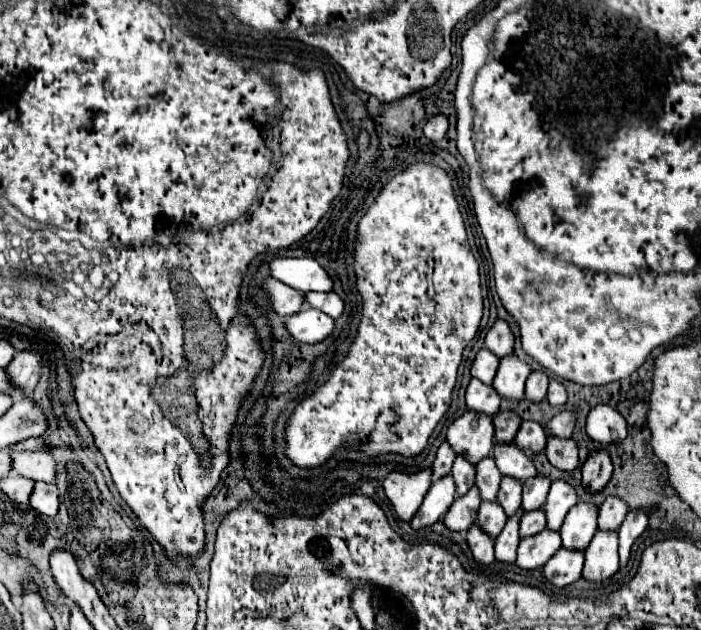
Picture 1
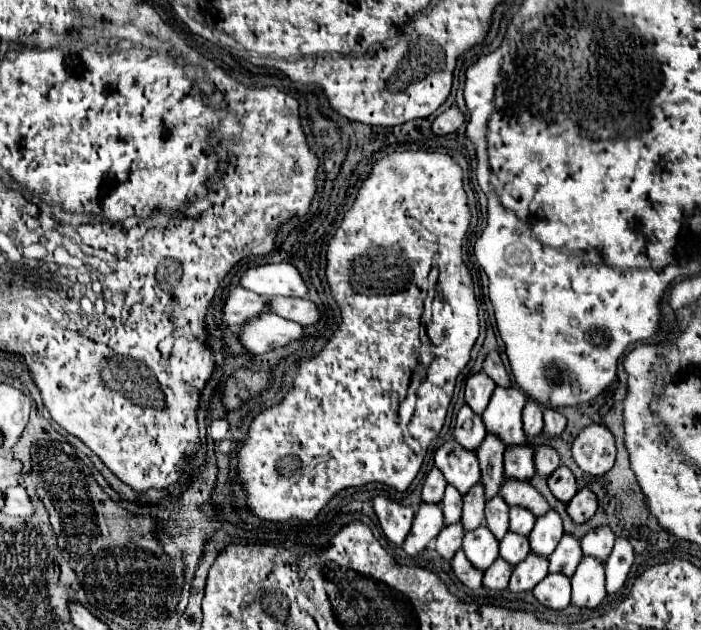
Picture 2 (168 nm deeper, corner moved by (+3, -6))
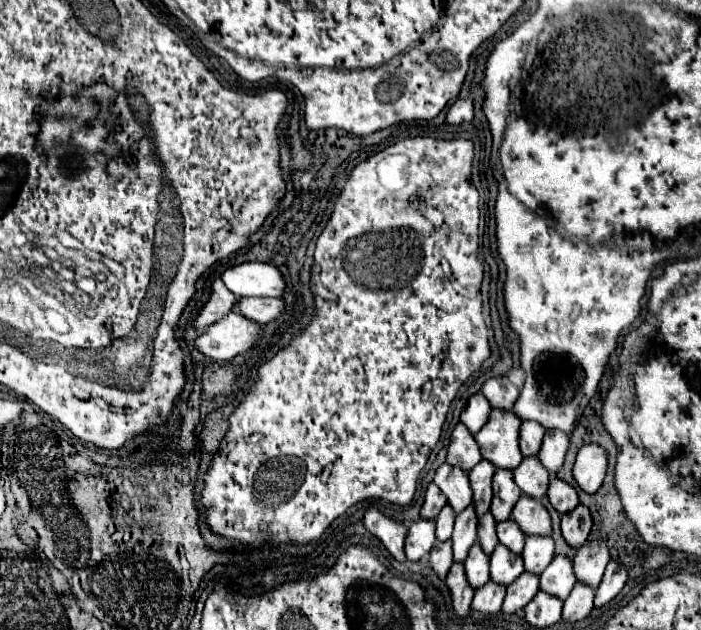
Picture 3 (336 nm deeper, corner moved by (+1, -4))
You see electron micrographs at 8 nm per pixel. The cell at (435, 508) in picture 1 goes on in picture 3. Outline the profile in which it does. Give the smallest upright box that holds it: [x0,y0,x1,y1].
[405,517,437,561]

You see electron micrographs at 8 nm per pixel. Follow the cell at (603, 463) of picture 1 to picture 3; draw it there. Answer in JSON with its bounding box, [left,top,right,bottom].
[561,503,593,547]

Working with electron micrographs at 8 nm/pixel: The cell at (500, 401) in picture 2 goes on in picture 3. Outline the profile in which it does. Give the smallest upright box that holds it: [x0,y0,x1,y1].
[475,409,523,469]

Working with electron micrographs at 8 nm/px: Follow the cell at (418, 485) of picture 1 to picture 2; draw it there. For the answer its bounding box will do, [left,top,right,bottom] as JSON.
[373,495,413,547]

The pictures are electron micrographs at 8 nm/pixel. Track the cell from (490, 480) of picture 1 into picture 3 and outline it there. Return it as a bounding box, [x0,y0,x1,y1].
[451,503,479,561]

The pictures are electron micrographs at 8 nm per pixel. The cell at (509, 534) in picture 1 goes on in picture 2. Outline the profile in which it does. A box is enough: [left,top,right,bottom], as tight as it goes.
[483,559,511,591]

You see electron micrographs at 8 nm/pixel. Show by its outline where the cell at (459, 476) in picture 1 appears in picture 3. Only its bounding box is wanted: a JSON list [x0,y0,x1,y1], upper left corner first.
[435,505,455,541]

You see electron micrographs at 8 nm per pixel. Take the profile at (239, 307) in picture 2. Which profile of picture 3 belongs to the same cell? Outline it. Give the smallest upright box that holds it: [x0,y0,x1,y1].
[195,279,237,333]

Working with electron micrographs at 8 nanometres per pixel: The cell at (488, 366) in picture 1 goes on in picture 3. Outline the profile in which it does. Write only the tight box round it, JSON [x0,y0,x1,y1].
[461,391,491,435]

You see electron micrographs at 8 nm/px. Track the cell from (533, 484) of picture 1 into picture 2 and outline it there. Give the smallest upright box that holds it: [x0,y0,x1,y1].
[509,507,535,535]

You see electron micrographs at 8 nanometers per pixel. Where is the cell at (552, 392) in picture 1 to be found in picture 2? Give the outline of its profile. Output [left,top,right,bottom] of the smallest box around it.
[543,411,565,441]

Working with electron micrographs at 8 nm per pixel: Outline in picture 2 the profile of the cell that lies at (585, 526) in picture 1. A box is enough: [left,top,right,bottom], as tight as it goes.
[549,535,579,577]

